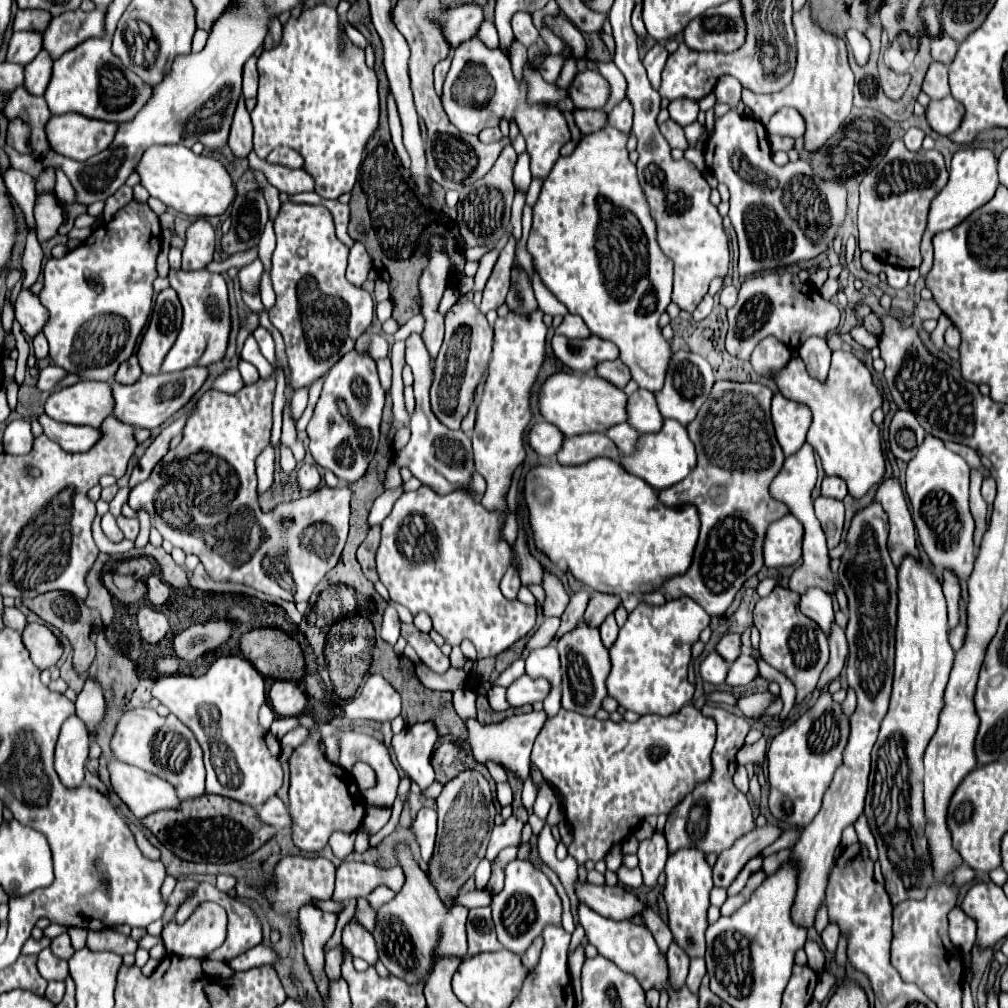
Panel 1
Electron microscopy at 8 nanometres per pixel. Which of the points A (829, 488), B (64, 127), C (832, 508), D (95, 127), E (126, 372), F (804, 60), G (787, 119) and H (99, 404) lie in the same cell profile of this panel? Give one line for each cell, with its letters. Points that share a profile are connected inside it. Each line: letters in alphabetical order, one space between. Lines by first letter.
A
B D
C
E
F
G
H

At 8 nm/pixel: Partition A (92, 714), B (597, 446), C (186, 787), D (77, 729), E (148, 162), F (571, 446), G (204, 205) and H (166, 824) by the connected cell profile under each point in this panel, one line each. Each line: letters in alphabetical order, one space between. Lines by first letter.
A
B F
C
D
E G
H

